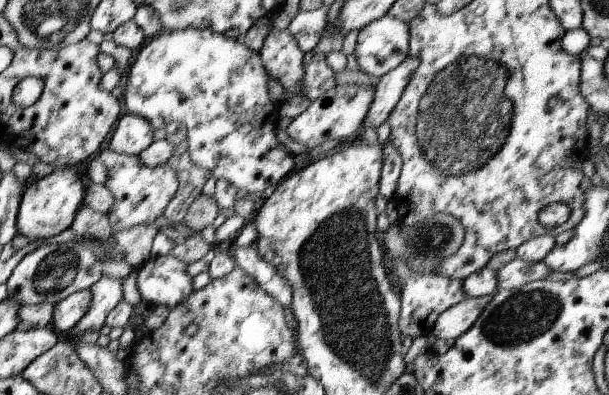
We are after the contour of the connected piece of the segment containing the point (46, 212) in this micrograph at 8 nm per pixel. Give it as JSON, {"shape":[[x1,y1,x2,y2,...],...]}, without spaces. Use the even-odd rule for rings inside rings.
{"shape":[[73,165,55,168,40,179,29,180,23,189,16,215,16,233,26,240,46,240,69,228,76,211,83,205,85,183]]}

